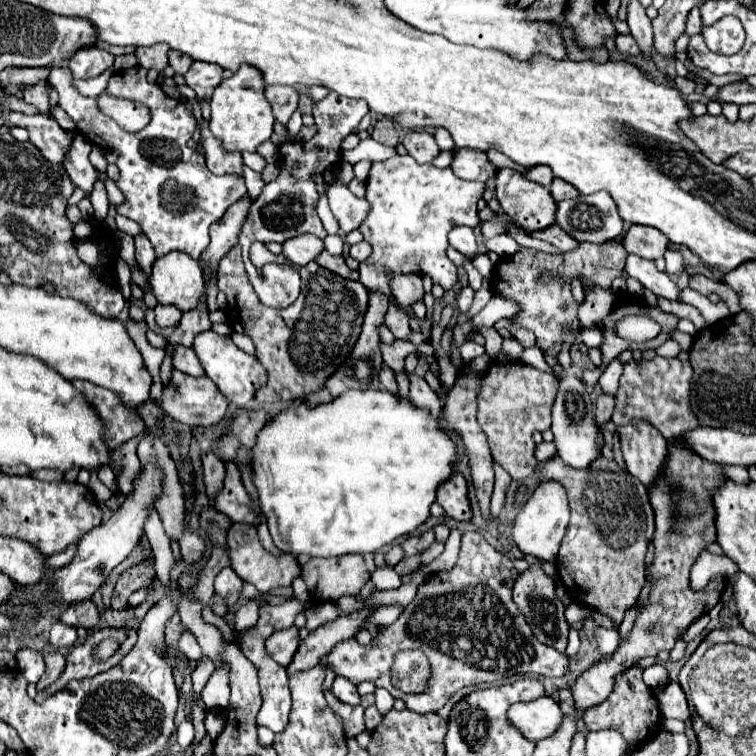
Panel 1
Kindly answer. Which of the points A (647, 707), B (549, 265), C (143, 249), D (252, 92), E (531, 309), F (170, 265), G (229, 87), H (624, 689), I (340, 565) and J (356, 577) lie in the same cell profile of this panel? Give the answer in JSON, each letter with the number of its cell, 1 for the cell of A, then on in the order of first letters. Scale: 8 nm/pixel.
{"A":1,"B":2,"C":3,"D":4,"E":2,"F":5,"G":4,"H":1,"I":6,"J":6}

